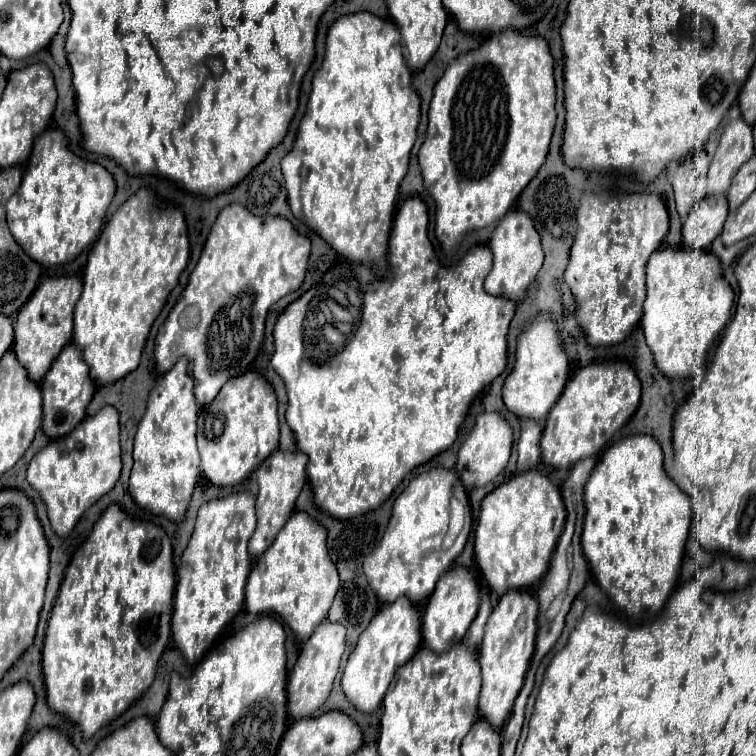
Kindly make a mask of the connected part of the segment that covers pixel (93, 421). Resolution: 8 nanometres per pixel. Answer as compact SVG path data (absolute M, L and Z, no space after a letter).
M106 406L96 416L90 416L82 424L78 424L78 428L70 432L70 436L54 440L46 448L42 448L30 460L26 478L44 500L52 530L60 538L66 538L82 518L84 510L114 488L120 476L120 468L118 410L114 406Z

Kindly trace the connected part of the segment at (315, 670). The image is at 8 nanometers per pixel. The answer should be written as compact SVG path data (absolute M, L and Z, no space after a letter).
M324 620L316 632L302 644L300 648L300 656L296 660L294 670L288 676L288 686L286 686L286 698L288 698L288 716L292 720L300 720L300 718L308 718L312 716L330 696L332 690L332 682L336 678L338 672L338 664L340 658L344 654L346 648L346 630L342 628L342 624L334 624L330 620Z

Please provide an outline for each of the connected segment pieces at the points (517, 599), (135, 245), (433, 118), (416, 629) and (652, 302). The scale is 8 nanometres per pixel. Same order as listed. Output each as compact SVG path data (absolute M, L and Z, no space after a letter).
M510 590L496 604L492 616L486 624L484 642L480 646L480 666L482 666L482 690L480 690L480 716L500 730L508 720L514 700L524 684L524 674L530 666L530 658L536 642L536 616L538 600L530 592Z
M146 188L130 196L108 220L88 254L72 332L72 342L80 348L98 386L122 380L138 368L152 322L178 284L188 254L190 244L182 210L156 206Z
M500 32L494 34L482 48L458 56L434 86L426 140L418 150L418 164L424 186L436 202L434 234L444 254L452 254L462 236L470 230L486 228L500 220L514 206L520 192L546 160L556 122L556 86L552 64L554 58L542 36Z
M398 598L394 604L382 606L368 624L368 628L360 634L358 644L352 650L342 674L344 694L348 702L352 702L358 710L370 714L380 708L396 670L414 656L422 642L420 622L422 614L414 608L414 604L410 604L410 600L406 598Z
M686 246L658 248L648 260L646 288L648 296L644 302L642 330L646 336L646 344L652 350L654 364L670 380L702 376L705 373L708 350L714 344L714 340L720 336L724 326L728 324L734 304L734 292L722 276L722 266L718 258L712 252L690 252Z

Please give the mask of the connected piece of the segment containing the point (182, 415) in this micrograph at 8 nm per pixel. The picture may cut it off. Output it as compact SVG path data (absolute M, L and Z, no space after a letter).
M178 360L170 372L166 372L162 378L158 378L156 386L150 392L148 408L138 424L136 440L134 440L134 466L128 482L128 492L132 500L154 514L162 514L172 522L182 522L186 518L186 510L192 500L194 486L200 478L200 454L196 448L196 422L198 422L200 406L194 398L194 386L192 376L188 374L188 360Z

